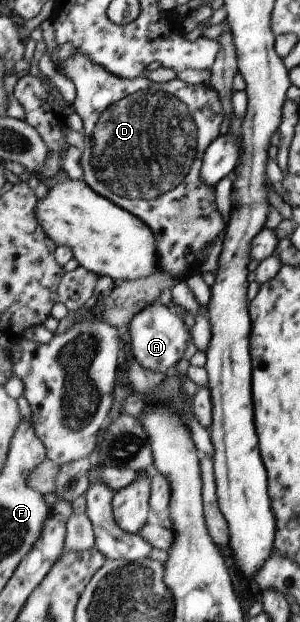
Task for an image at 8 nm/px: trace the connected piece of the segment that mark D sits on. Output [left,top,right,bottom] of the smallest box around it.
[60,53,227,283]

